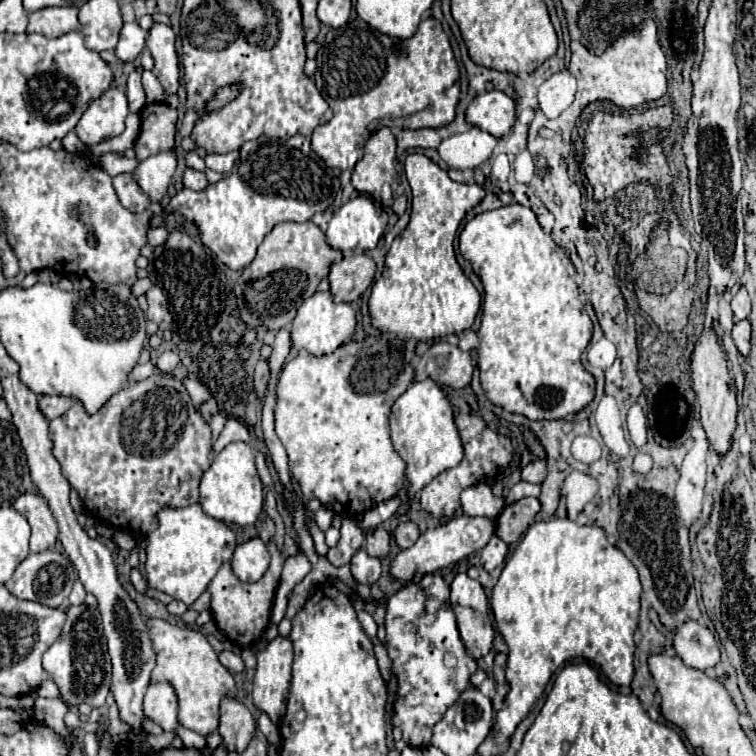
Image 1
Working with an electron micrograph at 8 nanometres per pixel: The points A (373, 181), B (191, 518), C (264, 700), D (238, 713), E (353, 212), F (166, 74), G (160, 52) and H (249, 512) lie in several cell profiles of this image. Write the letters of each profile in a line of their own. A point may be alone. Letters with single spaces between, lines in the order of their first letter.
A
B
C
D
E
F G
H

